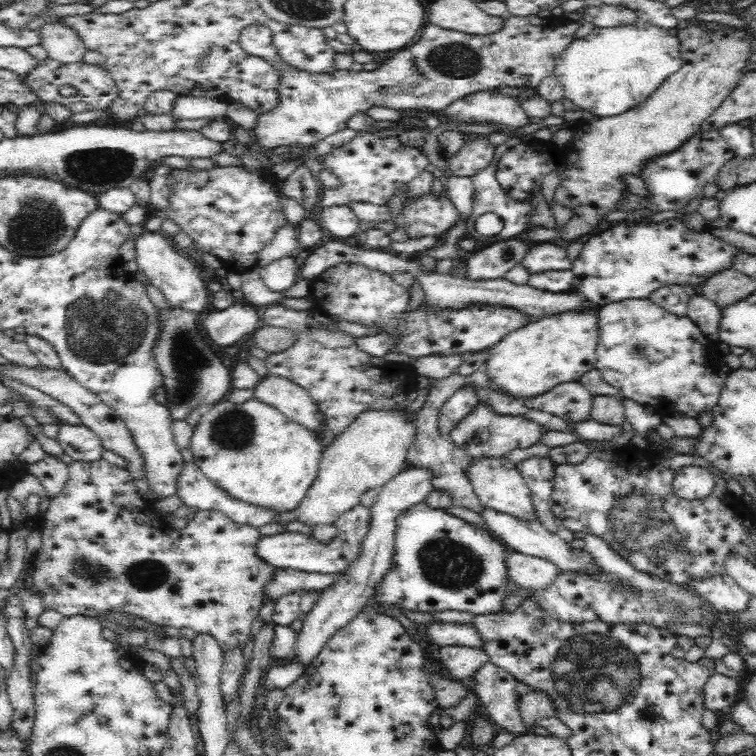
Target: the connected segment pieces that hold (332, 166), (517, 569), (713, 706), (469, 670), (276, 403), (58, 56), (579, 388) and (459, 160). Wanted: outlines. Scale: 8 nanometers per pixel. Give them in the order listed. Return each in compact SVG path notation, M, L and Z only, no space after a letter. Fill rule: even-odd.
M361 131L349 142L325 155L323 166L338 178L340 186L320 189L319 199L324 208L348 206L350 202L368 202L385 206L402 186L425 171L429 160L421 148L406 147L402 145L398 136L378 137L372 131Z
M511 551L506 556L506 569L514 584L531 592L542 592L544 588L548 588L560 571L549 560L515 551Z
M714 674L703 688L703 706L715 713L738 702L738 682L724 674Z
M464 646L441 647L440 658L444 668L450 672L451 679L458 682L471 678L486 662L489 662L489 657L483 650Z
M266 375L253 388L253 397L272 405L290 420L318 434L325 429L324 417L308 391L288 377Z
M44 22L40 30L40 44L52 60L62 64L80 62L86 54L86 45L78 33L61 22Z
M578 381L559 384L542 394L523 400L530 409L550 413L569 422L582 422L590 419L593 394Z
M475 138L465 142L460 151L452 158L446 159L452 175L461 178L474 178L480 174L480 170L488 168L494 163L495 146L486 139Z

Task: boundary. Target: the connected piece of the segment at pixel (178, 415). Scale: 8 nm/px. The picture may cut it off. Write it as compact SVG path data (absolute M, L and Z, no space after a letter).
M180 308L159 310L162 332L154 346L154 359L162 373L162 385L166 389L166 407L172 420L186 420L186 417L197 408L200 411L210 408L217 402L224 401L230 392L230 375L216 354L202 342L198 336L196 312Z

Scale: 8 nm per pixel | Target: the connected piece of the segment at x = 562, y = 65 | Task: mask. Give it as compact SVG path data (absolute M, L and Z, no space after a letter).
M640 20L633 25L594 27L585 37L574 39L556 57L553 74L563 88L563 97L572 100L582 111L591 112L594 117L606 118L628 112L636 104L644 102L668 76L680 70L680 39L676 34L678 28L664 29Z

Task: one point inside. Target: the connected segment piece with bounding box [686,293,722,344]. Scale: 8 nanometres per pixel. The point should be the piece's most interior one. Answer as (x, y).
(706, 314)

